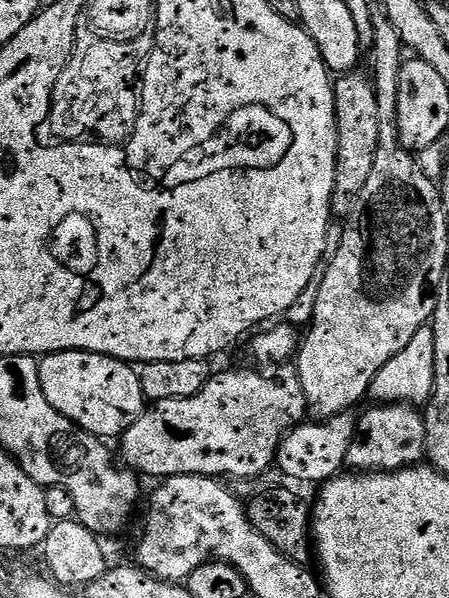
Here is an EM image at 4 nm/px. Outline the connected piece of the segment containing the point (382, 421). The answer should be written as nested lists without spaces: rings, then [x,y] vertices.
[[[376,404],[371,408],[373,410],[362,415],[360,423],[354,426],[354,437],[348,443],[347,465],[356,472],[391,472],[419,463],[425,457],[423,413],[408,404]]]

